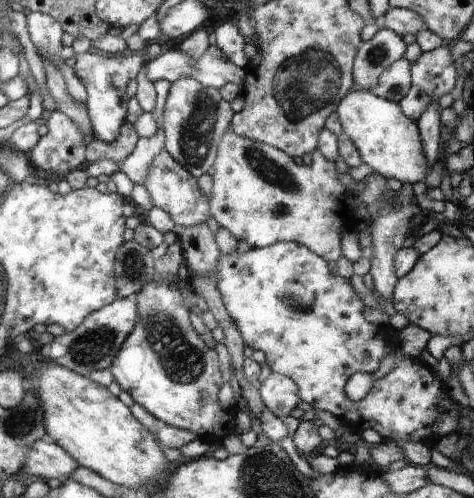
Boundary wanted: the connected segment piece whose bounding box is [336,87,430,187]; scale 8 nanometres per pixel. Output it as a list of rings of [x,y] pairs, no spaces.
[[[355,87],[338,104],[339,121],[343,133],[353,140],[361,152],[361,159],[372,170],[386,178],[396,178],[405,187],[422,182],[430,172],[418,125],[405,116],[401,106],[394,101],[384,100],[372,91]]]

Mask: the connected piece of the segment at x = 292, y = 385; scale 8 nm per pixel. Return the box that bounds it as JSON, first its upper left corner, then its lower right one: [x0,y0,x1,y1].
[257,372,301,417]

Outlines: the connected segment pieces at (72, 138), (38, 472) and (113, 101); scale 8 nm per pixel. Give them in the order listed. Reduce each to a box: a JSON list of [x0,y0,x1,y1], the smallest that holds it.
[[28,110,86,177],[23,435,78,480],[74,52,146,142]]

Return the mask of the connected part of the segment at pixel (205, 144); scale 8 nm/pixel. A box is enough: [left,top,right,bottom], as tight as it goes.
[163,76,234,178]

